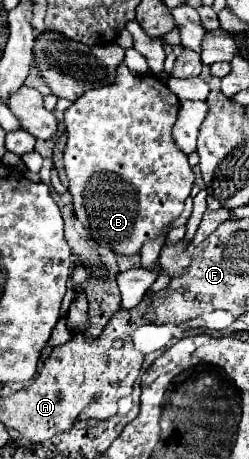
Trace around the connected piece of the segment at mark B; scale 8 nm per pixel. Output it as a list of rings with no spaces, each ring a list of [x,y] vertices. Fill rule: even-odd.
[[[120,63],[120,67],[116,69],[116,81],[100,87],[100,89],[90,89],[86,91],[82,97],[78,97],[66,111],[64,111],[64,125],[66,125],[66,147],[64,147],[64,171],[68,177],[68,191],[74,197],[74,215],[76,219],[84,225],[84,229],[88,231],[90,239],[96,245],[104,245],[108,249],[112,249],[114,253],[120,255],[140,255],[142,245],[148,241],[158,239],[166,229],[170,229],[170,223],[174,219],[178,219],[184,211],[184,201],[190,195],[190,189],[194,185],[194,173],[192,167],[188,163],[188,157],[184,153],[180,153],[180,147],[174,143],[172,137],[172,129],[176,123],[176,113],[180,109],[180,101],[178,97],[168,89],[168,85],[158,77],[158,75],[132,75],[130,69]]]

